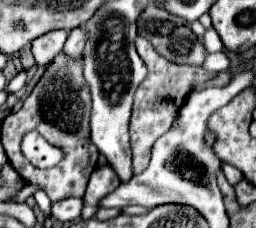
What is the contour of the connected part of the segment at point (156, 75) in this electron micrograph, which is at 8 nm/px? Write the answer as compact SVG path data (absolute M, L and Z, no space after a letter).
M137 38L135 40L135 48L141 56L141 60L145 62L147 66L147 76L145 76L145 82L139 84L139 90L135 92L135 98L133 98L133 112L131 112L131 122L129 122L129 132L131 132L131 150L133 150L133 174L137 172L143 172L149 164L149 158L151 158L151 146L153 142L165 134L179 108L185 104L185 98L189 96L191 88L199 82L205 82L217 74L213 72L207 72L203 70L201 66L187 66L187 64L173 64L173 62L167 62L163 56L159 56L151 42L147 42L145 38Z

